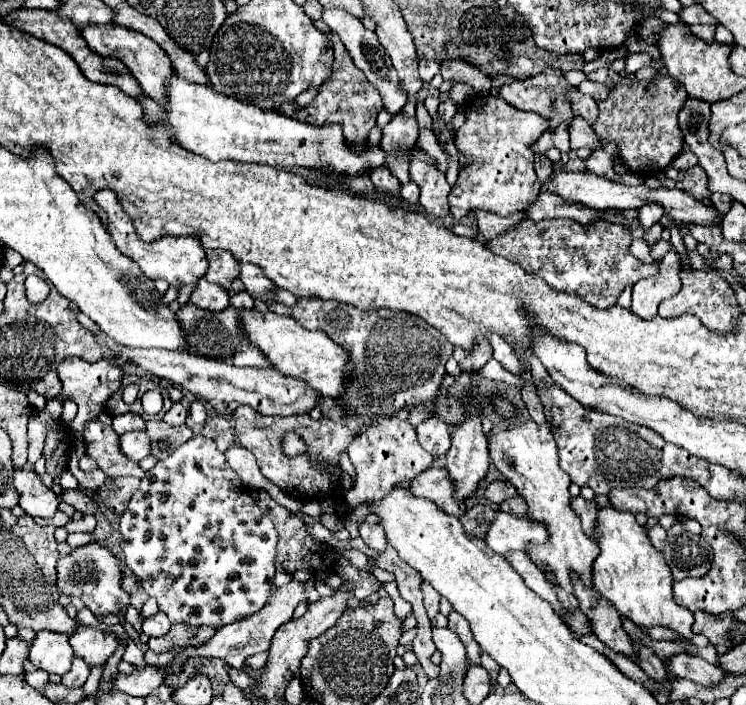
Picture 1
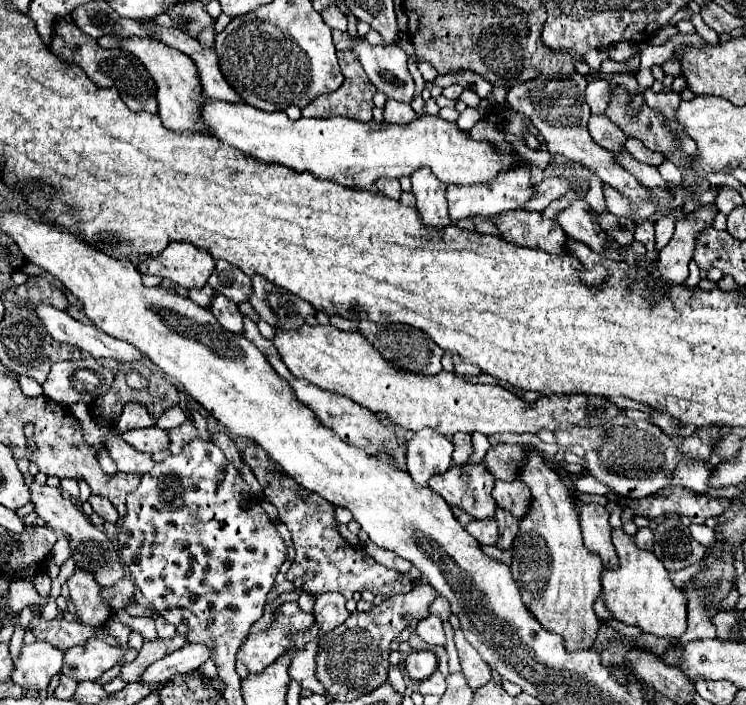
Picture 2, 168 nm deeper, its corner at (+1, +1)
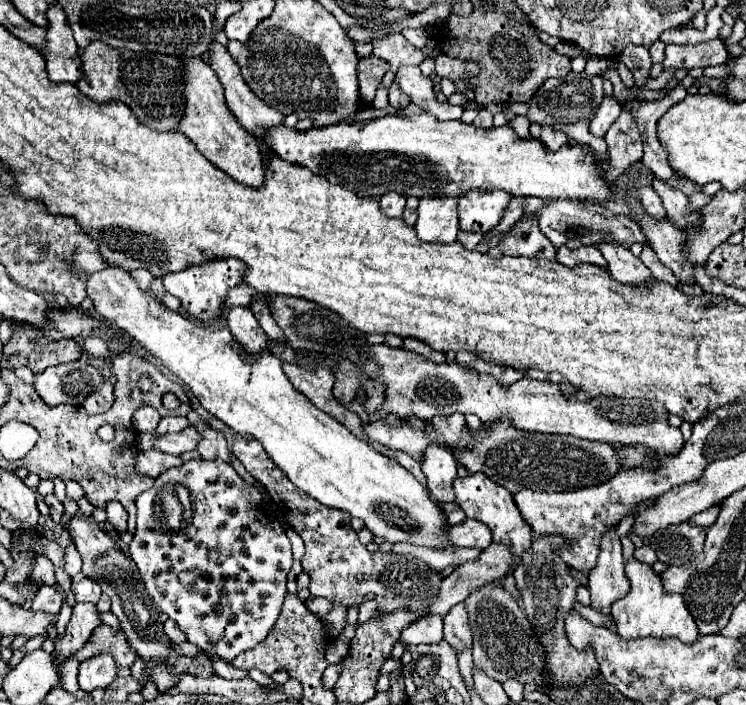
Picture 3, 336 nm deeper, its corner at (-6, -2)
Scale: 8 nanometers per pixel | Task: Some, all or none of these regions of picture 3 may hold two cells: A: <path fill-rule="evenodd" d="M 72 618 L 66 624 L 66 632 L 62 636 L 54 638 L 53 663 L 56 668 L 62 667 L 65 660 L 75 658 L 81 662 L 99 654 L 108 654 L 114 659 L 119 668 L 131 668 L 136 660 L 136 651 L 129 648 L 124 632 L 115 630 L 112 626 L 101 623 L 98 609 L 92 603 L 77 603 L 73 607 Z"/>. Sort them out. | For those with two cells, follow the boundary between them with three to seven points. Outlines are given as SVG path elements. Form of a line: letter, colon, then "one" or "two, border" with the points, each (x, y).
A: two, border (101, 623), (93, 630), (87, 642), (73, 657)

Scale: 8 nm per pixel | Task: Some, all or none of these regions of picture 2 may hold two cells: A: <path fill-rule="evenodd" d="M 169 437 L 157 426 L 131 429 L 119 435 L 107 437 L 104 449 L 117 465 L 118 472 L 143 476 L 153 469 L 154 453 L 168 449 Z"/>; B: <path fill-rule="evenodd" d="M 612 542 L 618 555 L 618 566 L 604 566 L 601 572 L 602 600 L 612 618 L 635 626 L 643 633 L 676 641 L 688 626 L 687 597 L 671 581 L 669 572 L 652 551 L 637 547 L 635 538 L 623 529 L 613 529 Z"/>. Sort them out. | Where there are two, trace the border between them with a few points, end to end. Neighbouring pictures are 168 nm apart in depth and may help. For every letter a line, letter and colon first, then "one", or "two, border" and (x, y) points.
A: two, border (120, 434), (137, 451), (151, 456)
B: one

